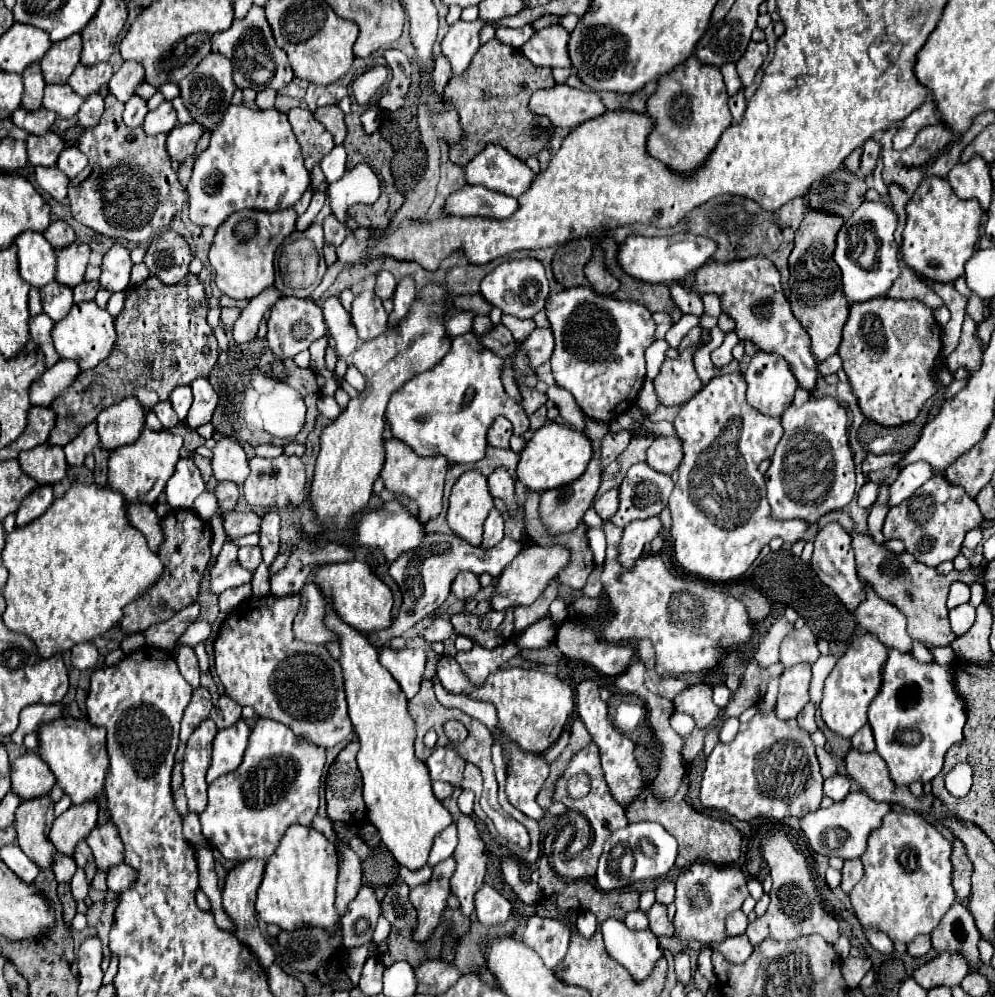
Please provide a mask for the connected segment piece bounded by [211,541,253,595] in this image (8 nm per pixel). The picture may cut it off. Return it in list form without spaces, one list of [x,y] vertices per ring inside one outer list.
[[[227,541],[223,545],[223,549],[217,557],[217,563],[211,571],[211,591],[215,595],[219,595],[219,593],[223,593],[225,589],[231,589],[231,587],[251,583],[253,571],[247,571],[239,565],[237,551],[239,551],[239,545],[235,545],[233,541]]]

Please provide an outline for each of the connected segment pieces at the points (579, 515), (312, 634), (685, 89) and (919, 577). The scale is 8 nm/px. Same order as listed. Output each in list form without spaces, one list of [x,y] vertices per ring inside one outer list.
[[[593,455],[587,471],[573,483],[549,489],[541,493],[541,523],[549,535],[561,535],[573,531],[591,507],[593,497],[601,485],[599,455]]]
[[[307,583],[299,591],[299,597],[301,597],[301,607],[299,607],[299,613],[295,615],[295,623],[293,623],[295,639],[305,641],[305,643],[319,643],[319,645],[333,641],[335,635],[331,631],[327,631],[321,623],[325,603],[323,603],[323,595],[317,589],[317,585]]]
[[[691,55],[657,83],[657,91],[647,101],[647,113],[657,119],[657,127],[647,141],[647,151],[655,159],[667,163],[667,167],[681,173],[691,173],[703,165],[721,133],[733,121],[727,107],[729,93],[723,85],[721,71],[719,67],[701,63],[695,55]]]
[[[853,535],[853,549],[859,579],[869,583],[881,599],[893,603],[907,617],[907,631],[915,641],[923,641],[933,647],[939,645],[943,647],[955,639],[955,633],[949,627],[949,615],[945,607],[949,585],[957,579],[971,585],[975,581],[973,569],[967,573],[953,571],[949,575],[939,575],[935,569],[915,561],[911,553],[887,551],[883,545],[875,543],[869,535]]]

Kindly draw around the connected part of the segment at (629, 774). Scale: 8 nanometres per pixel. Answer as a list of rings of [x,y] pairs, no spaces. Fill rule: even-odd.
[[[583,681],[577,687],[577,695],[575,695],[575,705],[577,705],[577,713],[581,717],[581,721],[585,723],[587,731],[593,737],[593,743],[601,749],[601,765],[603,765],[603,773],[605,773],[605,781],[615,797],[615,801],[621,807],[629,807],[631,799],[637,799],[643,791],[643,779],[641,779],[641,769],[633,757],[633,749],[635,743],[631,739],[627,739],[623,733],[617,731],[617,727],[611,723],[609,715],[607,715],[607,703],[599,697],[599,685],[595,681]]]

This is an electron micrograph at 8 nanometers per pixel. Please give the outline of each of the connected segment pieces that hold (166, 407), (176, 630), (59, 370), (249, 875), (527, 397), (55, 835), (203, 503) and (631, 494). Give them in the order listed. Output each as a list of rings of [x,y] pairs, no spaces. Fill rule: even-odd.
[[[169,401],[157,403],[155,407],[151,407],[151,411],[157,415],[157,419],[161,421],[161,425],[163,425],[165,429],[171,429],[171,427],[179,425],[179,419],[177,419],[177,415],[175,415],[175,411],[173,411],[173,407],[171,407]]]
[[[191,603],[189,607],[185,607],[183,611],[175,613],[169,621],[153,625],[145,631],[145,641],[153,647],[159,647],[163,651],[169,651],[173,647],[173,643],[185,633],[185,629],[197,621],[201,613],[201,605],[199,603]]]
[[[59,359],[53,367],[49,367],[39,381],[31,385],[29,399],[31,405],[41,405],[41,407],[51,407],[51,401],[59,397],[73,381],[75,375],[79,375],[79,367],[75,361],[69,359]]]
[[[247,859],[247,861],[239,863],[233,871],[229,871],[225,887],[223,887],[223,909],[233,923],[233,935],[239,941],[243,941],[251,949],[251,953],[257,955],[259,963],[267,969],[267,967],[271,967],[271,963],[275,963],[275,951],[265,941],[265,937],[257,925],[257,917],[255,917],[255,899],[257,899],[257,889],[261,885],[261,877],[263,877],[263,867],[265,867],[265,861]]]
[[[521,389],[521,395],[523,395],[523,401],[525,401],[525,413],[527,413],[527,416],[533,415],[547,401],[545,393],[539,393],[537,389]]]
[[[89,801],[83,805],[71,805],[61,817],[55,819],[49,839],[57,851],[61,851],[67,857],[73,857],[77,843],[85,841],[95,827],[97,827],[95,801]]]
[[[205,491],[203,495],[199,495],[199,497],[195,499],[195,503],[193,503],[193,511],[195,511],[197,517],[201,517],[203,521],[209,521],[209,519],[211,519],[211,515],[215,513],[215,507],[217,507],[217,503],[215,503],[215,497],[213,497],[211,491]]]
[[[635,463],[619,487],[621,505],[611,521],[625,527],[635,519],[659,515],[667,507],[671,491],[673,479],[669,475],[653,471],[647,463]]]

